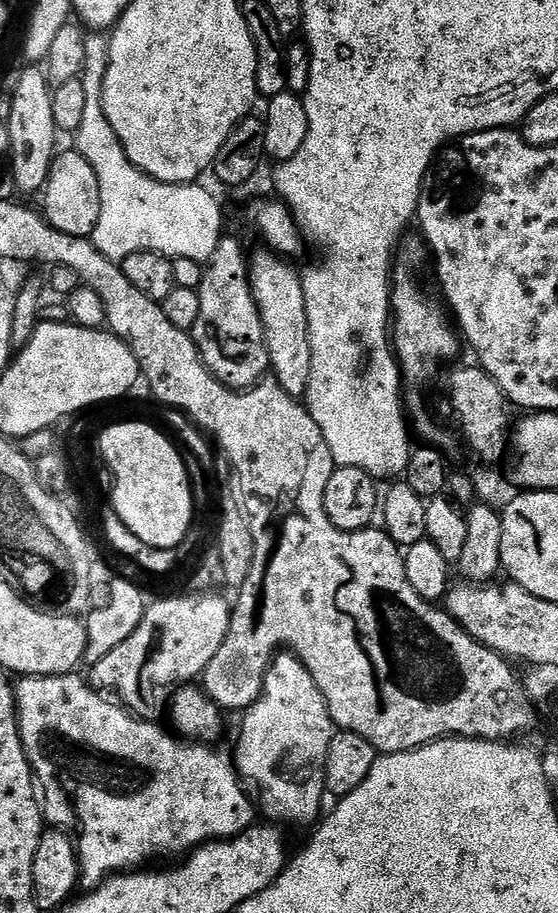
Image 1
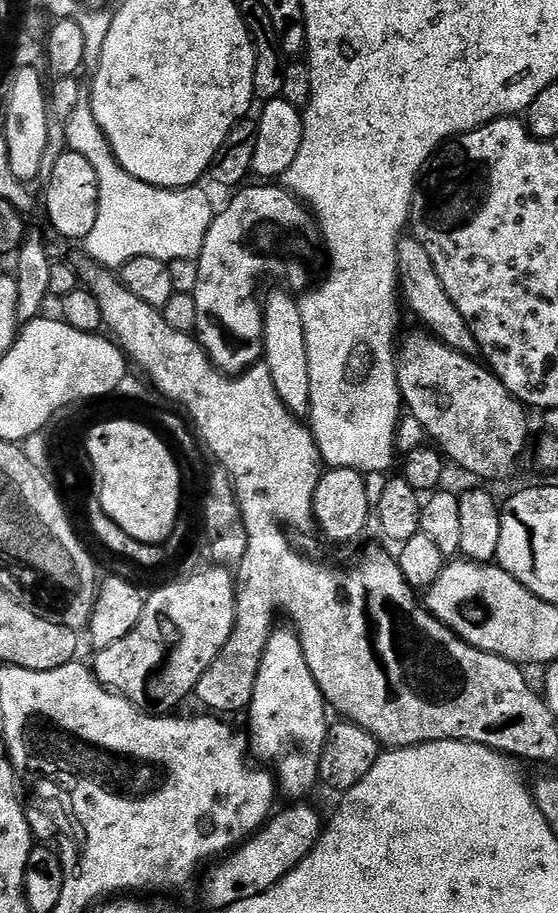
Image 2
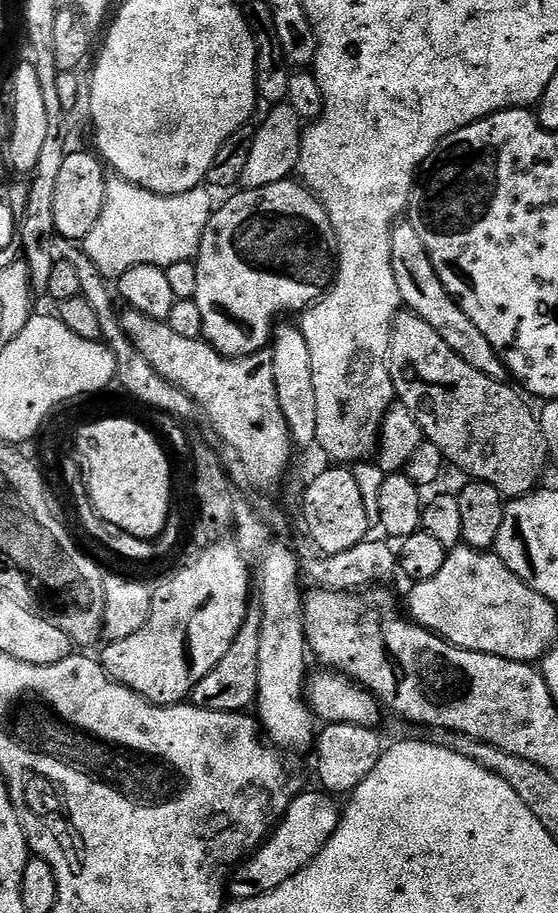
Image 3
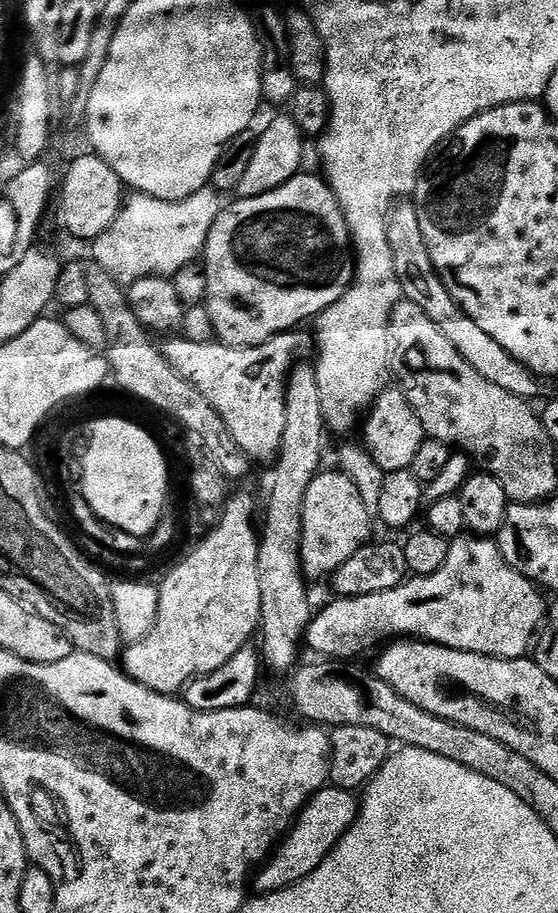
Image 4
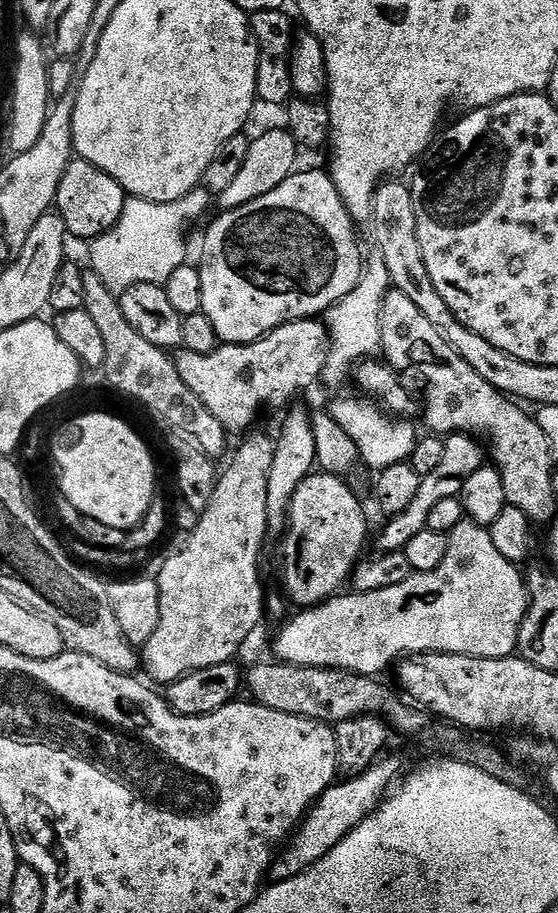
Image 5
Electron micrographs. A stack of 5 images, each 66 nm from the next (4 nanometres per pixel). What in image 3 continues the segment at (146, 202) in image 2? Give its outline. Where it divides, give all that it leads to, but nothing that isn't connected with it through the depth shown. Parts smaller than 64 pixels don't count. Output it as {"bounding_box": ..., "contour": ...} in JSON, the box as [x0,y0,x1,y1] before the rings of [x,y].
{"bounding_box":[82,179,214,278],"contour":[[[109,179],[102,214],[82,242],[84,252],[107,278],[119,278],[138,266],[167,270],[172,264],[192,260],[200,251],[204,231],[214,211],[212,196],[204,191],[198,187],[181,196],[159,196],[140,184]]]}

